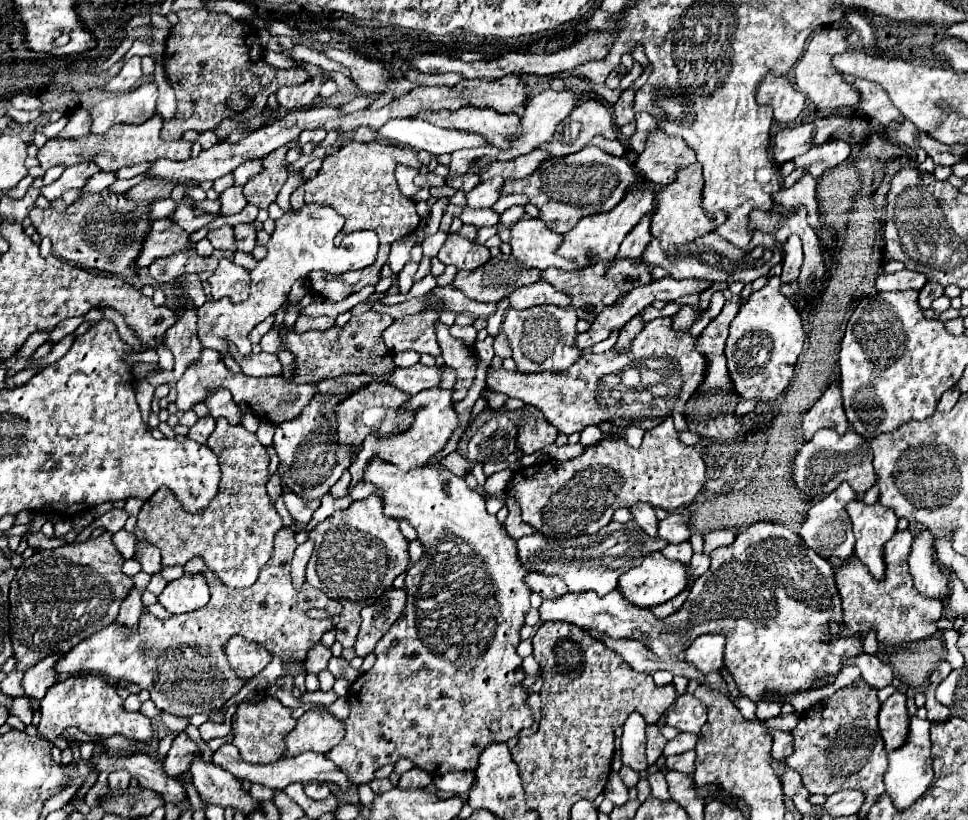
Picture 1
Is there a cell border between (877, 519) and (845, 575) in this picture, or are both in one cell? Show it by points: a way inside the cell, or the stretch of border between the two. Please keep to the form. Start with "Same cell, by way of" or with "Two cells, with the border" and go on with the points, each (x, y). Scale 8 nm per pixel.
Two cells, with the border (854, 553), (876, 580), (884, 580), (886, 577), (884, 546), (897, 531)

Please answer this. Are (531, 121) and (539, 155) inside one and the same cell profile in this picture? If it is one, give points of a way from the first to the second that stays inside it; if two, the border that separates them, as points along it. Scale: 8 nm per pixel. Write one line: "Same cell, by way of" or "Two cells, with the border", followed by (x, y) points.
Two cells, with the border (479, 175), (491, 161), (516, 159), (518, 156), (523, 156), (538, 148)

